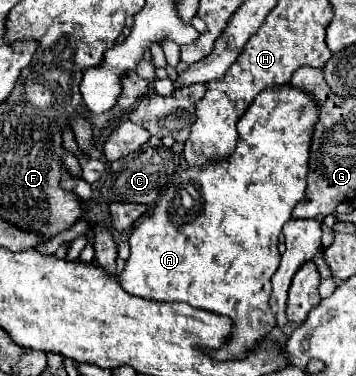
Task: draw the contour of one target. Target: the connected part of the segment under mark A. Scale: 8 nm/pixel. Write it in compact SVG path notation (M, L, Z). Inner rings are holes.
M289 84L263 90L247 108L247 148L235 150L231 162L209 160L201 168L187 166L175 184L171 184L155 204L149 218L133 228L129 246L131 256L125 272L119 276L123 290L133 296L157 302L187 302L189 306L229 316L233 320L233 340L215 350L217 360L243 358L261 338L276 326L267 300L271 294L271 276L279 267L277 238L293 208L305 198L305 176L309 174L309 144L313 124L321 108L309 92L289 88Z

